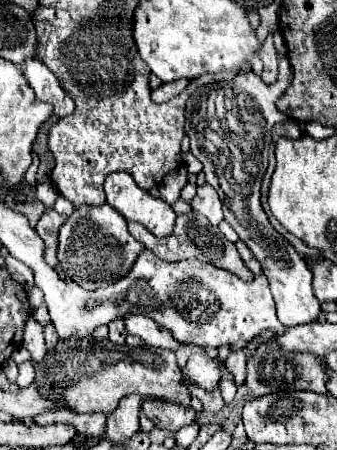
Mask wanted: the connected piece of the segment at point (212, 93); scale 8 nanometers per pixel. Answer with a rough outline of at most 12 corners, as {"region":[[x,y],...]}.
{"region":[[287,56],[204,85],[186,135],[270,281],[280,323],[314,323],[312,271],[260,203]]}

